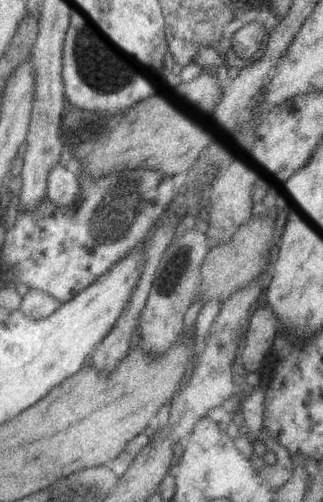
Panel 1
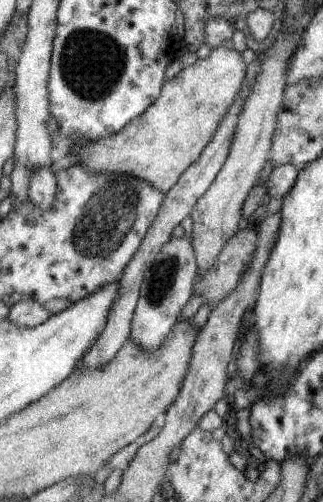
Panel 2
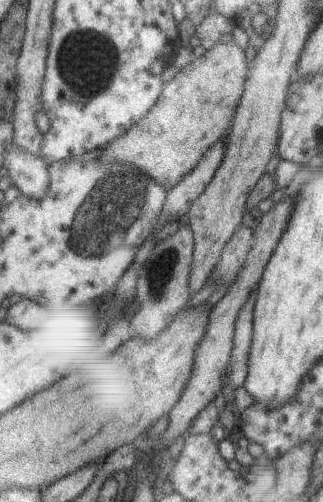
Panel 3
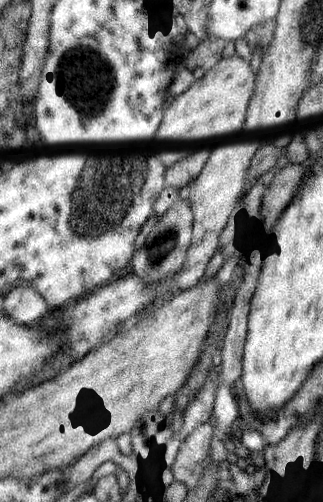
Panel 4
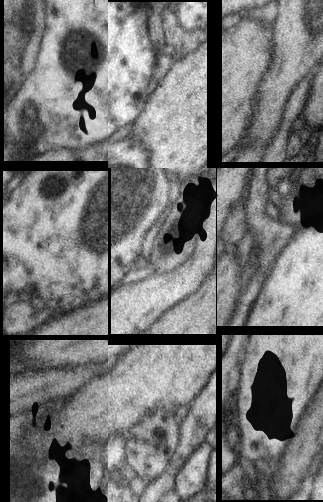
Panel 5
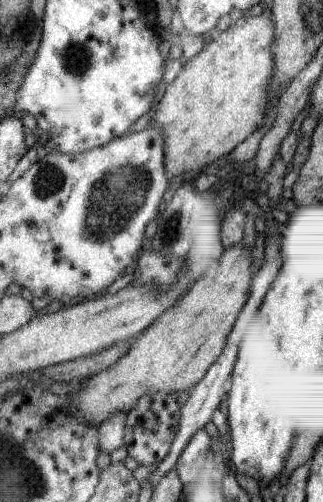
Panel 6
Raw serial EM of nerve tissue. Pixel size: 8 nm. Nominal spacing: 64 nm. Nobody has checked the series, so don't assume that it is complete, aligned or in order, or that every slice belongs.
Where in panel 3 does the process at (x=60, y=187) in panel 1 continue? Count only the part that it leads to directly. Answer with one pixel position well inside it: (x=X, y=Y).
(x=30, y=176)

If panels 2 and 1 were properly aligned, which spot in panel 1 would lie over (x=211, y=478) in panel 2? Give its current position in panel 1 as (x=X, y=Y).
(x=215, y=473)

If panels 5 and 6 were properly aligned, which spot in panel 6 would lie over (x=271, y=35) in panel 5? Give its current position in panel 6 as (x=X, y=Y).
(x=264, y=41)

